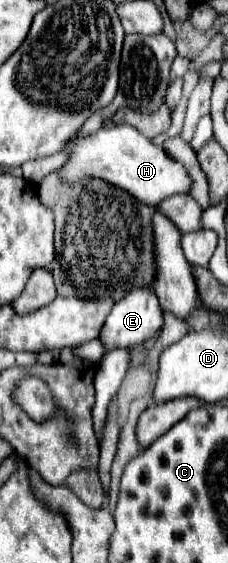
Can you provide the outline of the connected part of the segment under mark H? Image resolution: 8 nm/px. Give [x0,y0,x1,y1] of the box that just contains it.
[57,124,191,206]

